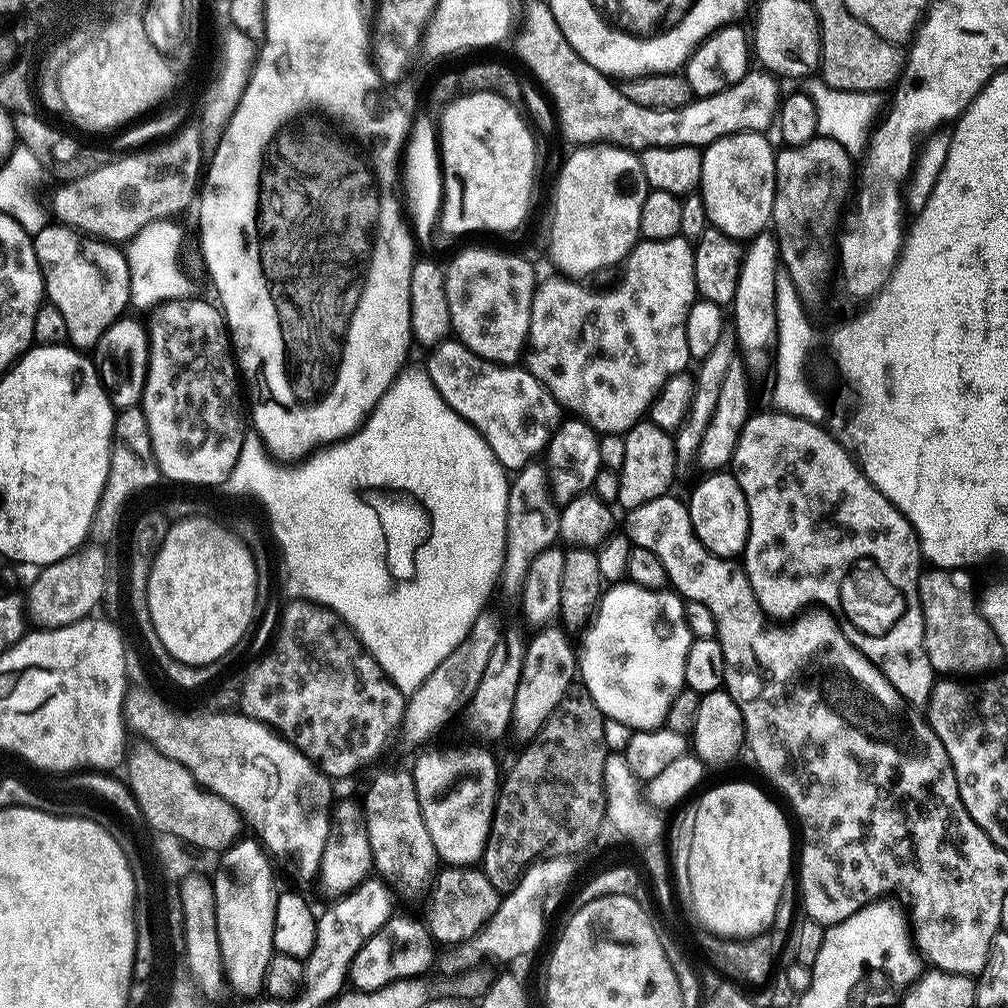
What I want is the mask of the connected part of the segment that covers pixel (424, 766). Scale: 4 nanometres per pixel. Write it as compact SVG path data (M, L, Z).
M472 747L476 748L460 748L446 752L421 751L416 765L411 765L410 768L412 781L416 783L418 806L422 806L422 818L426 822L426 830L430 830L430 842L434 842L437 857L445 865L453 868L476 866L483 861L484 847L488 841L488 831L492 825L492 811L496 805L496 793L498 791L496 760L488 753L491 751L487 747Z

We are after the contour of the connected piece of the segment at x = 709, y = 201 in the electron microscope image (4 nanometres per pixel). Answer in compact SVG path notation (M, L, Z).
M735 132L703 149L698 194L704 200L708 223L722 234L747 242L769 227L776 193L776 152L762 132Z

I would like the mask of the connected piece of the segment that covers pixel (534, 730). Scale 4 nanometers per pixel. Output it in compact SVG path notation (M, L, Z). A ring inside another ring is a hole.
M546 626L537 631L535 635L533 640L527 641L524 650L522 674L518 678L518 690L514 693L512 725L510 727L511 735L516 735L518 739L524 740L523 742L530 742L538 734L538 730L542 730L542 726L546 722L546 718L550 718L554 706L558 706L558 702L562 702L562 698L569 695L570 689L573 687L573 685L571 686L572 679L575 681L578 676L578 654L574 646L572 648L568 642L569 633L563 627Z

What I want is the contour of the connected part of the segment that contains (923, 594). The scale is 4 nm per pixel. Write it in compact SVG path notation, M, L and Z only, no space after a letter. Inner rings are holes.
M935 566L920 573L918 594L924 619L924 645L926 646L926 654L930 658L930 666L933 673L947 674L952 678L972 678L975 672L991 673L993 670L999 669L1003 665L1000 663L1006 660L1006 654L1002 650L1002 642L998 642L998 634L994 634L994 630L989 624L989 617L984 615L978 604L976 608L975 602L952 581L952 576L951 571Z

